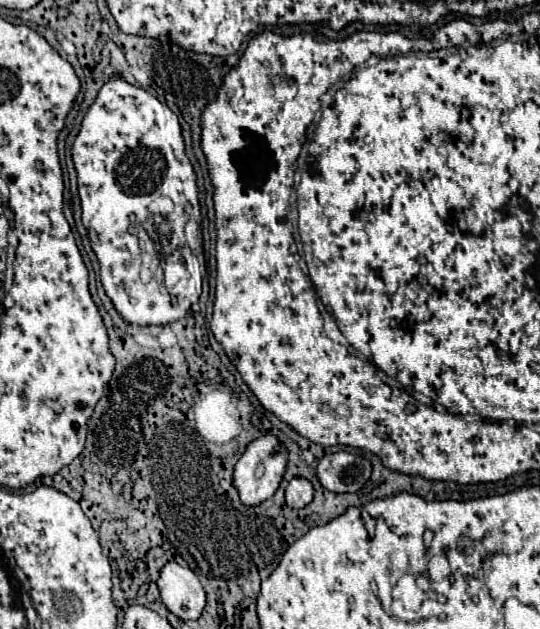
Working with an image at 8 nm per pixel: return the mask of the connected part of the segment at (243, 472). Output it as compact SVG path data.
M266 433L254 439L234 467L234 481L244 505L258 505L260 501L266 501L268 497L272 497L272 493L278 489L282 481L286 465L288 465L288 449L284 447L284 443L280 443L276 435Z

